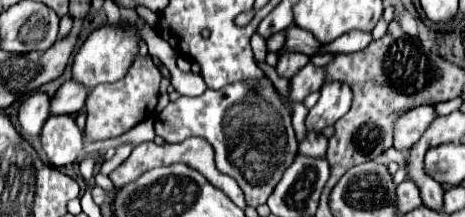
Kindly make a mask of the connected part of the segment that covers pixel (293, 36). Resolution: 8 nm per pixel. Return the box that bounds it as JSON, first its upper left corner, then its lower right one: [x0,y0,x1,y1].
[284,25,322,57]

